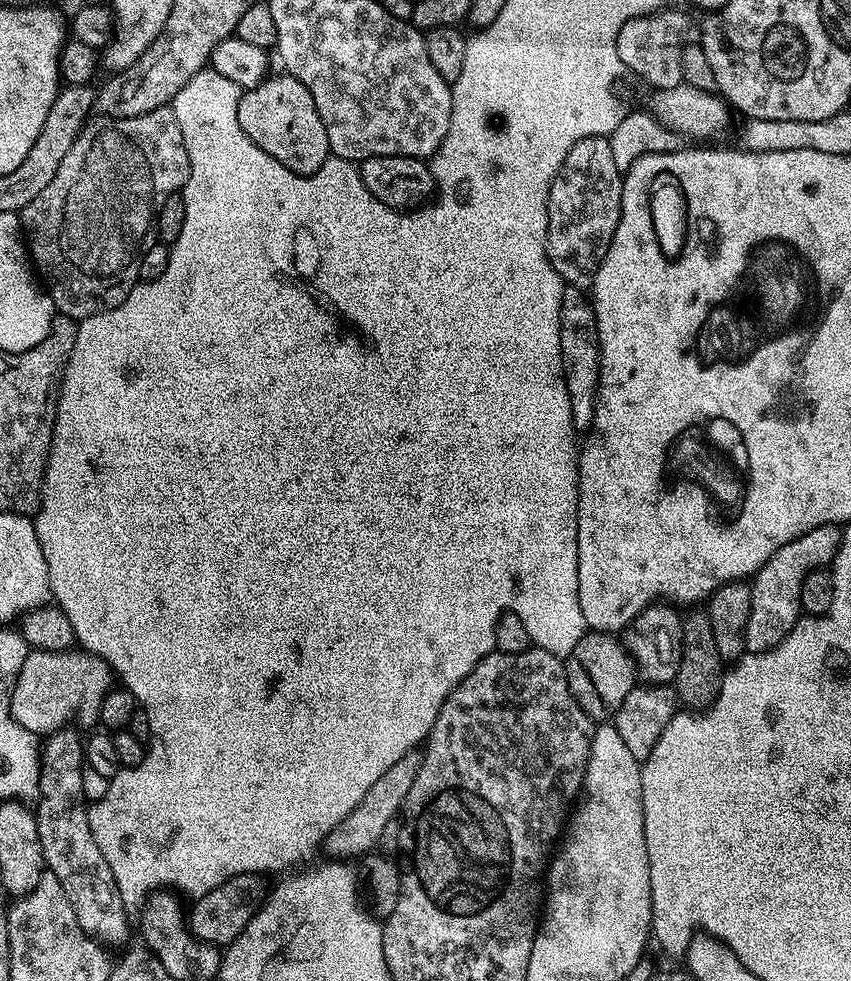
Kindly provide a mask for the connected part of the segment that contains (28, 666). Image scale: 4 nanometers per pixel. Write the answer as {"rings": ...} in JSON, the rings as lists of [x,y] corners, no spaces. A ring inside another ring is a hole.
{"rings":[[[32,650],[28,657],[20,660],[20,671],[8,700],[8,709],[18,726],[44,738],[59,728],[69,727],[75,716],[84,724],[95,725],[99,721],[102,698],[106,698],[109,688],[113,687],[114,673],[99,655],[76,651]]]}

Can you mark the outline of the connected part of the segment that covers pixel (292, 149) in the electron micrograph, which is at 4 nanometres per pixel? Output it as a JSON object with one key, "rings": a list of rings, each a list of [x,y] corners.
{"rings":[[[269,75],[259,86],[247,89],[241,95],[238,122],[267,156],[299,176],[310,176],[329,159],[326,130],[322,118],[318,118],[314,98],[310,98],[310,90],[290,75],[279,75]]]}

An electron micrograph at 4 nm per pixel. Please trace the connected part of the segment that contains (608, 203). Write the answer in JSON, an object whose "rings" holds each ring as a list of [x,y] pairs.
{"rings":[[[607,136],[582,138],[582,142],[576,142],[560,163],[548,191],[548,261],[565,285],[581,290],[591,289],[592,280],[620,221],[623,189],[622,169],[614,166],[614,154],[610,151]]]}

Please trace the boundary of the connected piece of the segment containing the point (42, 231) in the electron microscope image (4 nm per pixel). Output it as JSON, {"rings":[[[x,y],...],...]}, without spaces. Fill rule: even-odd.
{"rings":[[[171,107],[134,118],[96,118],[85,123],[50,186],[18,213],[31,263],[49,298],[58,300],[52,304],[59,315],[83,318],[120,304],[128,267],[133,267],[145,243],[144,235],[153,227],[160,207],[183,189],[189,174],[188,151]]]}

